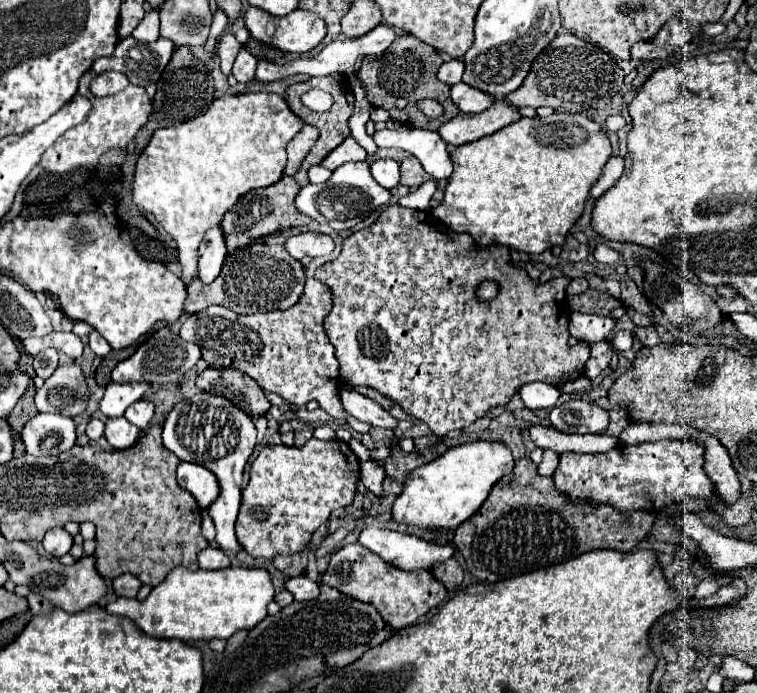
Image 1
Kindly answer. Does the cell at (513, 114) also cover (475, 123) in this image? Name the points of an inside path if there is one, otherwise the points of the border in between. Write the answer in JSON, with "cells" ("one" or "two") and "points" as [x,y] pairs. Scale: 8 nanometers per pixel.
{"cells":"one","points":[[488,114]]}

